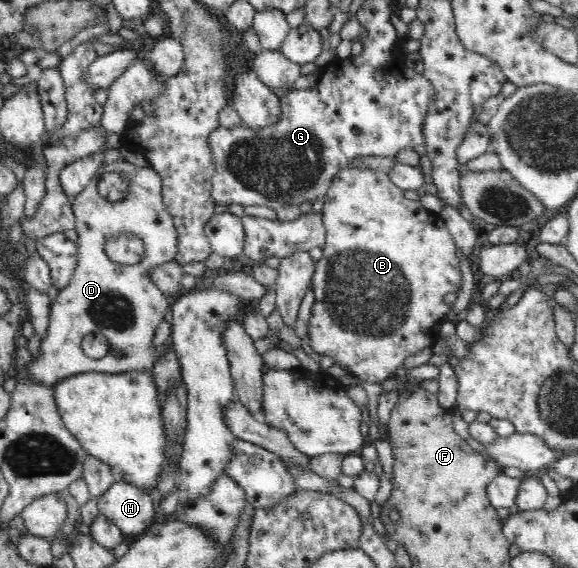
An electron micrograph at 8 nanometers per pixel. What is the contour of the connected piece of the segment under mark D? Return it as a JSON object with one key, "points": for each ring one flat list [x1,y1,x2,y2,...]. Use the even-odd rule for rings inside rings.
{"points":[[120,160,112,164,103,164,93,180,85,186,85,190,78,194,71,203,75,216,75,231,79,235,77,240,77,268,67,288,59,290,56,301,52,302,50,321,47,332,40,342,39,355,31,357,22,374,28,376,32,382,52,386,64,378,81,373,109,373,121,374,133,370,152,370,162,351,153,345,155,330,165,321,168,302,162,290,151,280,150,270,158,264,173,261,178,249,178,234,171,215,168,214,162,200,162,180,159,174,150,166,139,168,129,161],[107,172,124,172,128,178,127,196,121,202,112,203,103,198,98,191,98,182],[117,232,132,232,145,245,145,256,132,265,121,265,109,259,105,253,105,242,109,236],[90,332,100,332,108,340,108,352,99,359,92,359,83,353,81,342]]}

